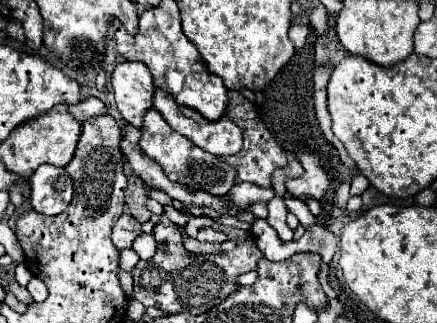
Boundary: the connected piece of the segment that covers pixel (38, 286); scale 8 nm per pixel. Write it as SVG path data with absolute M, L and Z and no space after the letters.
M32 277L26 287L28 287L30 295L34 297L34 301L44 301L44 299L48 297L48 287L46 287L46 283L44 283L42 279L38 279L38 277Z

